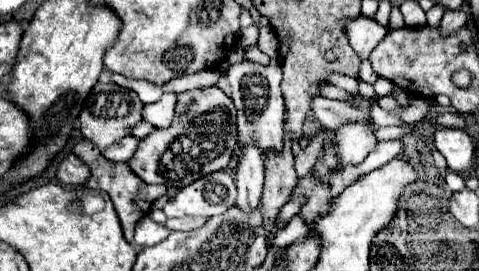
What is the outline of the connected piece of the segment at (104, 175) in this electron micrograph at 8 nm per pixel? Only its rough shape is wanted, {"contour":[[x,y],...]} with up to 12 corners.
{"contour":[[91,141],[73,147],[91,167],[89,189],[111,197],[125,239],[165,195],[127,163],[107,161]]}

